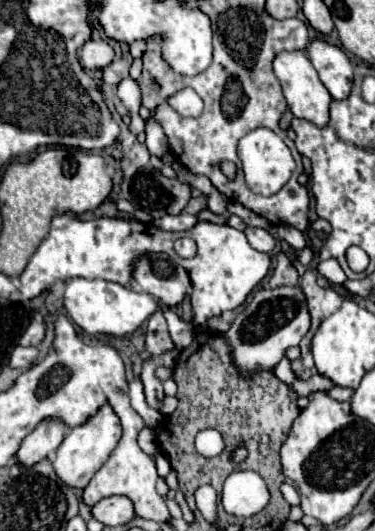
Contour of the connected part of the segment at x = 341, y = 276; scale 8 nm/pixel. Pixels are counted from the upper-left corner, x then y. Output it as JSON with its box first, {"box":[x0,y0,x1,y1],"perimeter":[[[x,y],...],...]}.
{"box":[318,258,348,284],"perimeter":[[[334,258],[322,260],[322,262],[318,264],[318,272],[320,272],[324,278],[328,278],[330,282],[334,282],[334,284],[344,284],[344,282],[348,280],[346,274],[342,272],[342,268],[338,266],[338,262],[336,262]]]}

